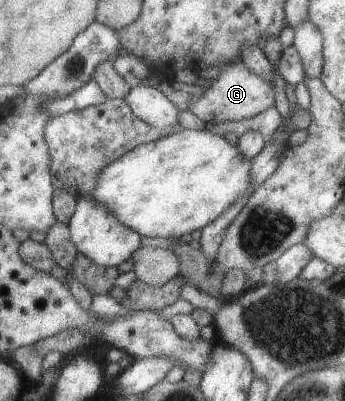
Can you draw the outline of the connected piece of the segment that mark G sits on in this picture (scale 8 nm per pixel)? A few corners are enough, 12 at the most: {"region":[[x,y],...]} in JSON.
{"region":[[241,61],[188,111],[204,123],[254,117],[274,103],[272,85]]}

